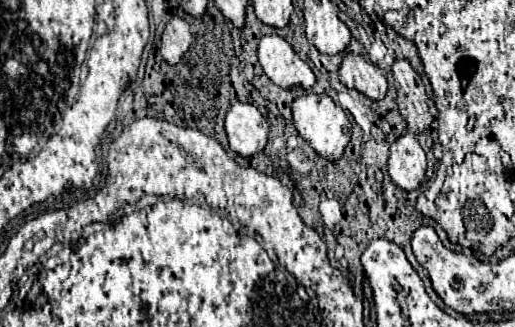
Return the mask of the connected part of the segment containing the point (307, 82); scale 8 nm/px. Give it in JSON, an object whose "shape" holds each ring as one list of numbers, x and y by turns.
{"shape":[[265,35,259,43,259,63,263,73,283,89,311,89,315,75,311,67,297,57,293,47,279,35]]}

